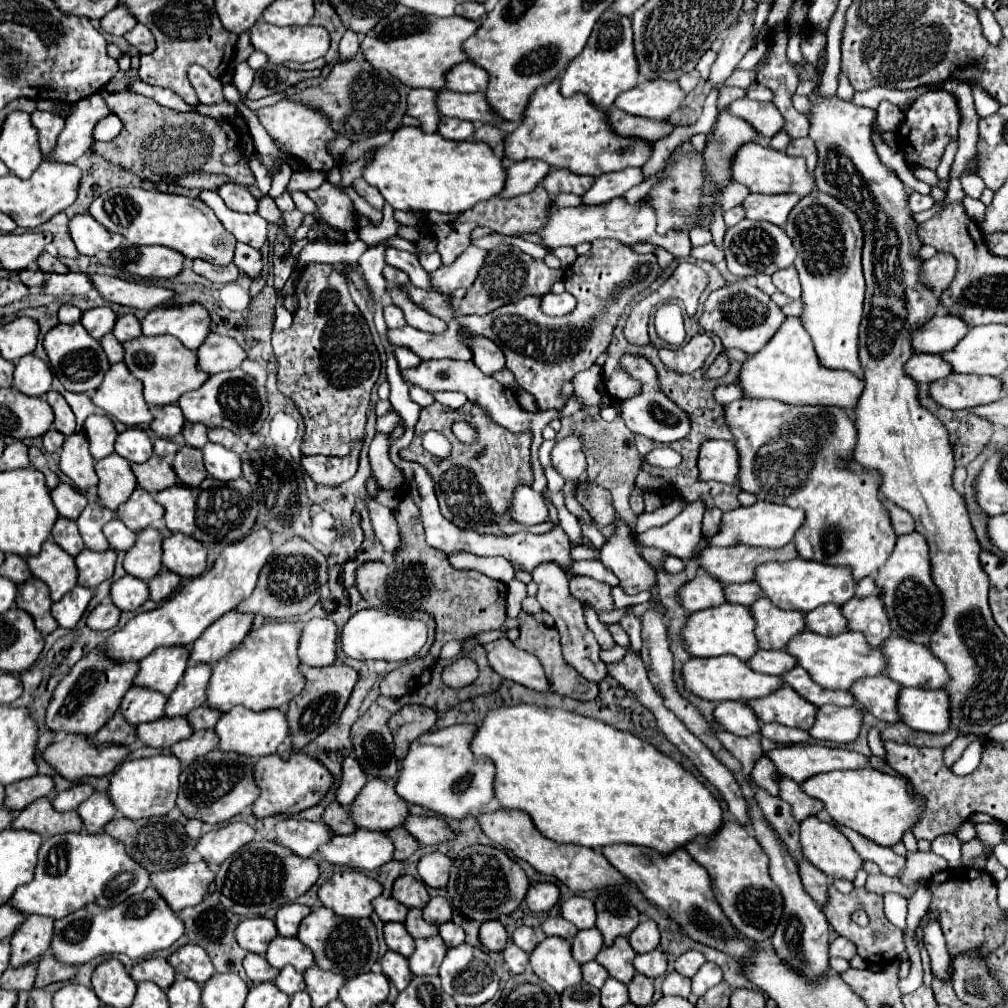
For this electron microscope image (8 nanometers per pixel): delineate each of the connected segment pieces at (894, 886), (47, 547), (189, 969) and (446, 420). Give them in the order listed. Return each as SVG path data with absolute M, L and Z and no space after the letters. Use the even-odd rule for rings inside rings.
M878 874L878 876L868 876L864 888L866 888L868 892L876 892L876 894L898 892L898 894L902 894L902 896L912 896L912 892L918 888L918 884L914 884L912 888L906 888L906 886L900 884L898 878L890 878L890 876Z
M44 542L40 554L38 556L30 556L26 562L28 562L30 572L36 578L48 582L46 576L50 576L48 588L50 588L52 602L58 602L76 584L76 576L78 574L76 574L74 558L70 554L66 554L54 542Z
M186 944L186 946L178 948L178 950L168 958L168 964L170 964L180 976L198 982L200 986L214 974L214 966L212 966L208 954L204 952L204 948L194 946L194 944Z
M434 402L428 408L422 408L420 420L416 424L414 440L410 442L400 456L404 460L416 460L420 462L436 480L436 496L440 502L440 512L444 518L452 520L458 528L470 528L472 532L484 532L484 534L496 534L496 536L512 536L516 532L532 532L532 534L544 534L556 528L554 524L538 524L532 528L522 528L524 524L516 524L514 520L508 520L508 500L512 500L512 492L518 484L533 481L532 468L530 468L530 444L532 444L532 432L508 432L508 428L500 428L498 424L492 424L488 420L488 412L480 408L480 404L466 402L458 410L450 410L438 402ZM454 420L468 420L478 428L478 442L476 446L460 444L460 440L452 434L450 426ZM428 430L442 432L452 442L452 456L448 462L438 462L434 456L430 456L422 448L422 434Z

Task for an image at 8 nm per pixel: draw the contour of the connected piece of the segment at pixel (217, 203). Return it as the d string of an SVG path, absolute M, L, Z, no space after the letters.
M204 190L200 194L200 200L204 200L214 210L218 220L224 224L228 232L234 234L238 242L244 242L252 248L262 248L262 244L266 242L266 226L268 226L264 218L260 218L258 214L240 214L226 208L222 198L214 190Z

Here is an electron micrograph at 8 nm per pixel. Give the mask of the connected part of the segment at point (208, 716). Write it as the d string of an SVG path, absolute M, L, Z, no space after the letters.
M200 706L188 714L188 722L194 730L214 728L216 722L220 720L220 716L222 716L222 712L216 712L214 708L208 708L208 706Z

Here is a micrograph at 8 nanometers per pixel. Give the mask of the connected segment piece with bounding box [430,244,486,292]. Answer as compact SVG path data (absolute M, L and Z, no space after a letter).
M470 244L466 252L448 266L440 266L436 272L432 272L432 284L436 284L436 292L454 292L456 288L470 288L482 262L484 262L486 250Z

